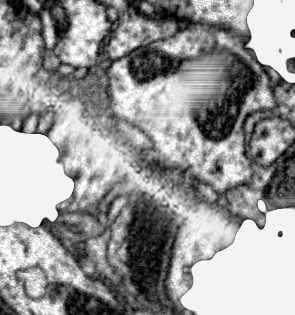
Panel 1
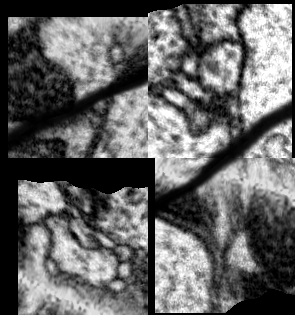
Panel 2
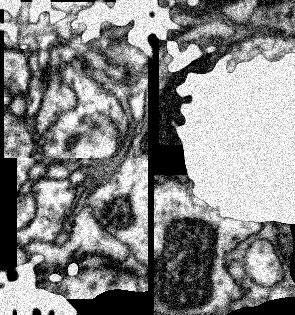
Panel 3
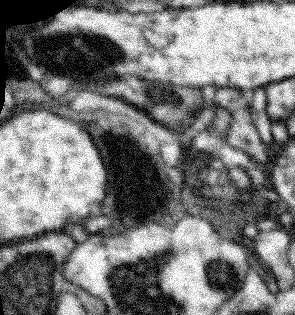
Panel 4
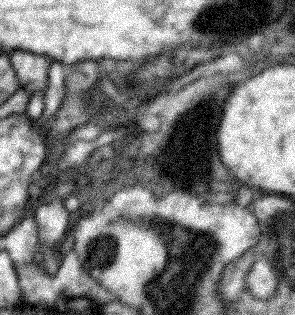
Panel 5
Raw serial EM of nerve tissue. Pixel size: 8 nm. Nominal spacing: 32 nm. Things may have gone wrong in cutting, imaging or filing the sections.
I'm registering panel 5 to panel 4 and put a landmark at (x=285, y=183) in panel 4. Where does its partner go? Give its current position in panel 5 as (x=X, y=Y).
(x=31, y=157)

